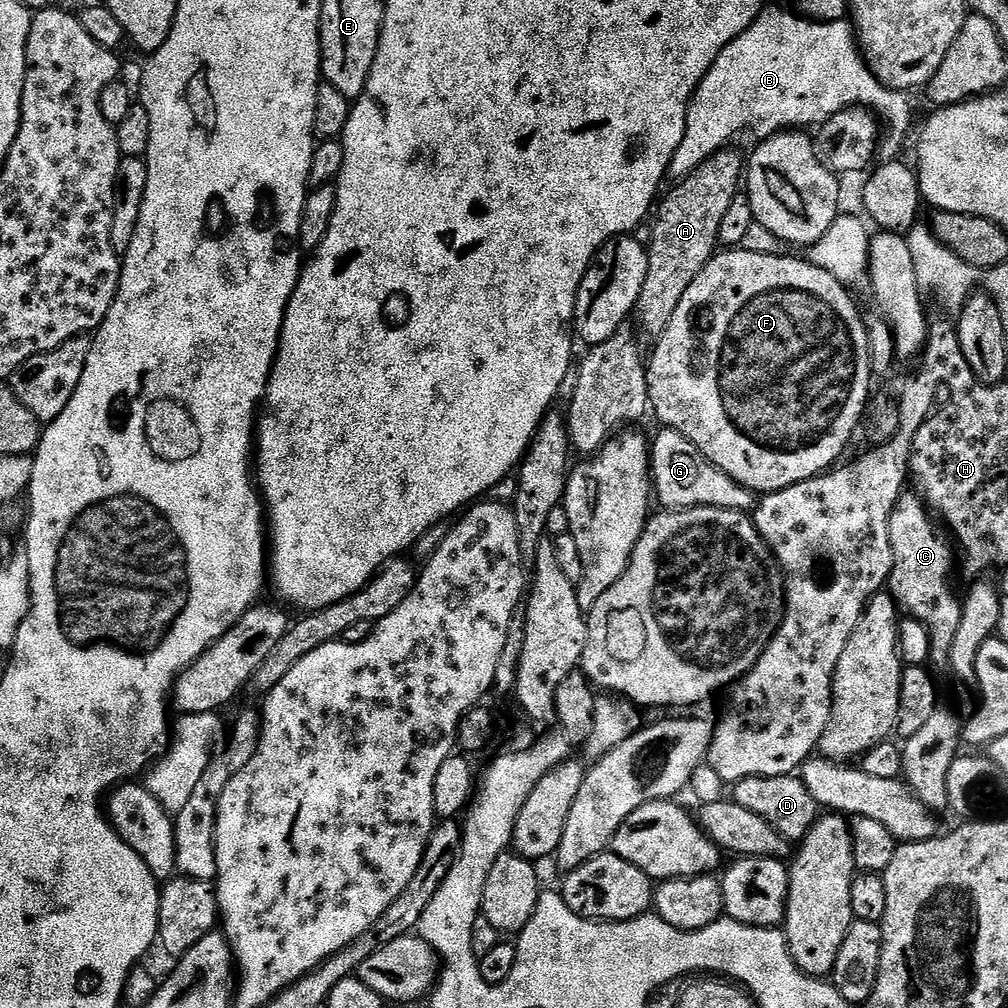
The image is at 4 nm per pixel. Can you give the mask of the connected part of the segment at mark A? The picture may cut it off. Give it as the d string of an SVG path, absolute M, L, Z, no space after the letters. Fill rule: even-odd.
M732 148L715 152L698 170L677 181L668 194L659 201L654 226L648 241L648 273L642 286L635 311L640 312L640 328L652 338L666 330L682 294L690 290L690 282L711 262L719 247L719 227L723 215L734 198L739 195L738 184L744 174L744 158Z

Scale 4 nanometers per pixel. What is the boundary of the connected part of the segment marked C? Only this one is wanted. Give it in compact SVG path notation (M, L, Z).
M916 494L908 495L901 495L900 503L890 514L892 573L888 576L886 588L907 615L920 620L928 628L932 639L931 663L944 666L950 658L950 646L958 629L961 609L961 601L958 596L956 600L948 581L952 568L954 572L954 544L949 533L938 527L923 499Z

